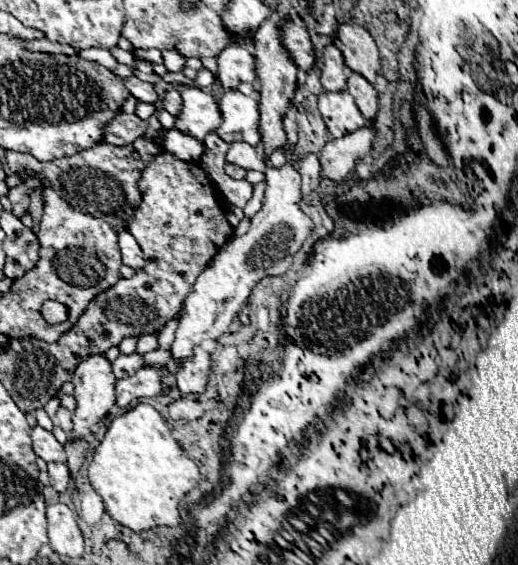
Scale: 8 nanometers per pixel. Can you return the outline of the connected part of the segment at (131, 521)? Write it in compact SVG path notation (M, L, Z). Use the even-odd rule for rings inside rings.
M139 403L113 419L89 465L89 481L103 497L107 513L133 531L149 531L161 525L181 525L183 519L179 513L179 503L191 489L197 487L199 479L199 467L185 455L177 439L171 435L169 423L149 403Z

